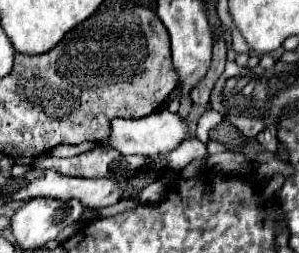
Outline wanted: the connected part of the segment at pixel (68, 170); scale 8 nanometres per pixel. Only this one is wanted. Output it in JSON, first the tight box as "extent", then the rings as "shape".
{"extent":[35,148,118,178],"shape":[[[94,148],[90,152],[82,152],[74,158],[56,158],[56,156],[46,156],[35,159],[38,168],[54,169],[66,176],[78,176],[78,178],[108,178],[110,168],[118,160],[116,150],[100,150]]]}

